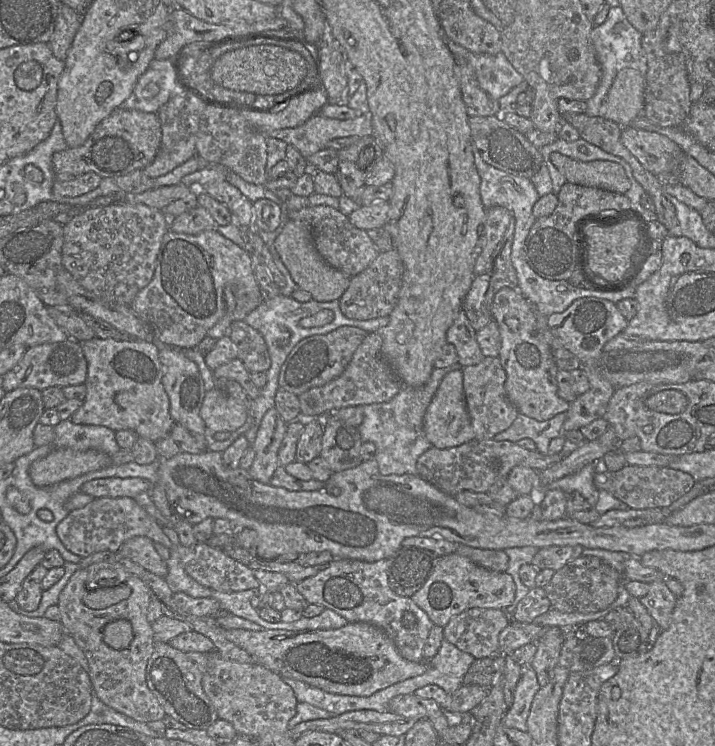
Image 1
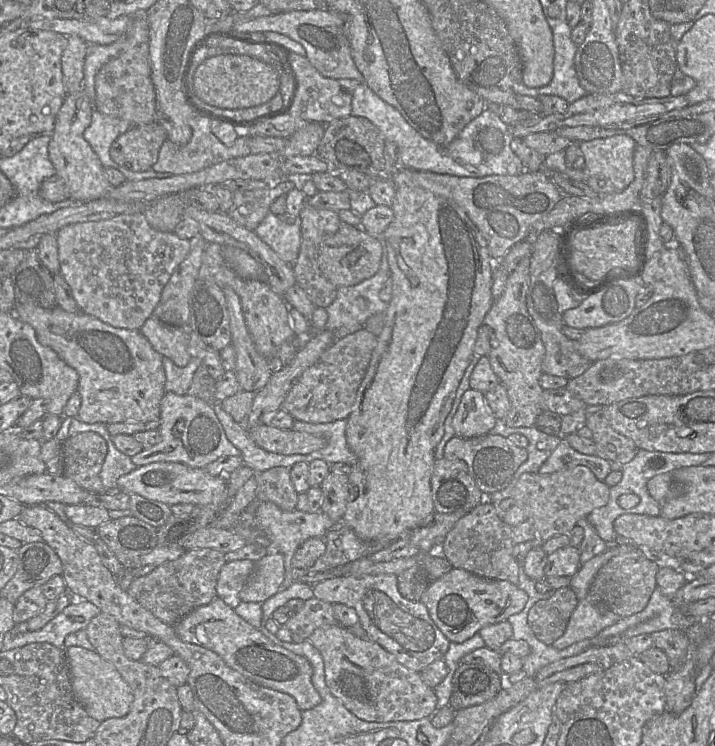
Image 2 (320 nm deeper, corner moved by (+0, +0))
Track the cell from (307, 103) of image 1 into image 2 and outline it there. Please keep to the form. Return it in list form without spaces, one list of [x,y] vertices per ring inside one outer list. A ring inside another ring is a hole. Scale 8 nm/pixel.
[[[332,10],[284,11],[237,23],[233,29],[240,33],[277,32],[301,44],[306,58],[324,77],[332,79],[354,79],[364,82],[352,56],[349,41],[345,35],[345,18]]]

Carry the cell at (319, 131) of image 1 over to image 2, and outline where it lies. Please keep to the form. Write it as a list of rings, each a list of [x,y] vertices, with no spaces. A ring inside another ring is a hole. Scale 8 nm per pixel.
[[[193,113],[191,116],[192,137],[190,141],[179,146],[169,139],[166,139],[159,151],[156,163],[151,167],[156,172],[170,173],[171,175],[182,175],[200,171],[206,167],[218,164],[232,158],[243,157],[251,154],[249,148],[249,131],[242,131],[236,141],[230,145],[224,145],[211,131],[212,121],[204,116]]]

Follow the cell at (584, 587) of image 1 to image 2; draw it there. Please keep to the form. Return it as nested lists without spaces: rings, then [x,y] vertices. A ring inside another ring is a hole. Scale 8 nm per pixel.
[[[636,545],[615,546],[615,555],[598,571],[588,593],[588,600],[598,608],[623,617],[640,612],[656,588],[660,561]]]

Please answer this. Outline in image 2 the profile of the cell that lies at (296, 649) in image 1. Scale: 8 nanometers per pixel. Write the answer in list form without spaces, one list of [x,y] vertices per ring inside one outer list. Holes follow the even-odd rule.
[[[219,597],[181,619],[174,625],[174,631],[182,641],[215,652],[229,667],[251,681],[289,694],[301,711],[312,709],[321,703],[321,696],[312,683],[313,669],[309,661],[273,643],[260,629],[246,622]]]

